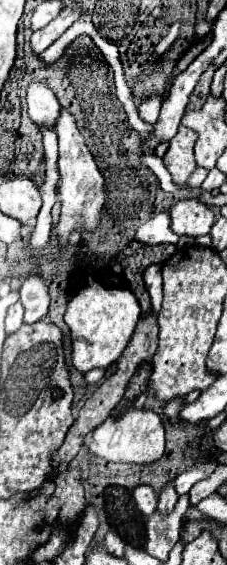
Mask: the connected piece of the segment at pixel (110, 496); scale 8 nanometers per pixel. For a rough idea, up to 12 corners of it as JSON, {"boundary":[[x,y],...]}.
{"boundary":[[131,489],[103,493],[111,529],[133,547],[145,545],[145,521]]}

